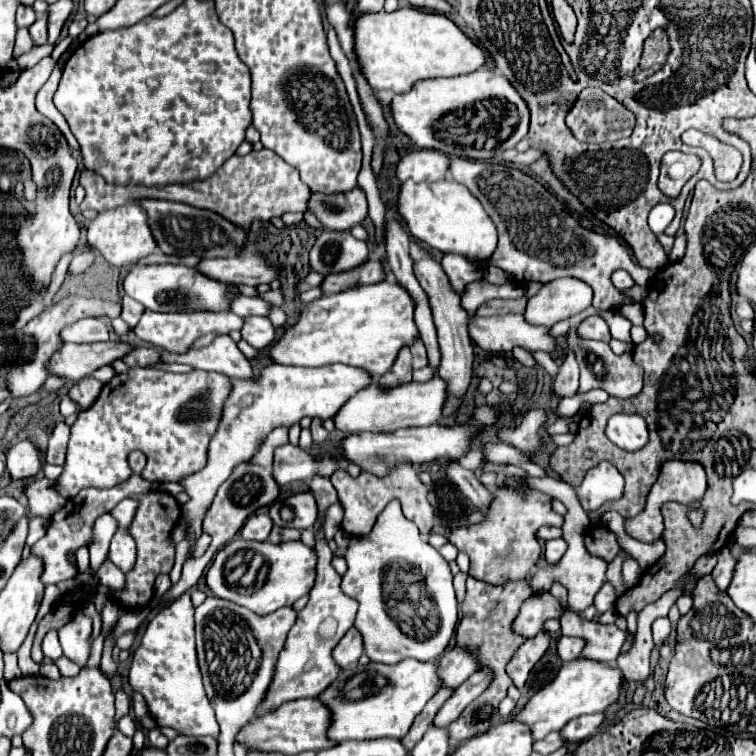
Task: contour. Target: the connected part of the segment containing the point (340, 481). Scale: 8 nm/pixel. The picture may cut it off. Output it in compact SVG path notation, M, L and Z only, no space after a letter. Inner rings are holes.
M398 467L398 471L394 471L394 475L388 475L386 479L378 479L376 475L366 475L366 473L352 479L346 471L338 471L336 475L332 475L332 485L336 487L340 505L344 509L342 529L352 537L366 535L374 527L378 513L384 511L384 507L392 499L400 499L406 519L414 521L418 525L420 533L428 533L432 529L434 511L432 511L430 503L426 501L426 485L420 483L416 467Z

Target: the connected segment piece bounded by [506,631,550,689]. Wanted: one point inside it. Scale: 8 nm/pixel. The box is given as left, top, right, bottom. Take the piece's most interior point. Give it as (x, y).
(532, 650)

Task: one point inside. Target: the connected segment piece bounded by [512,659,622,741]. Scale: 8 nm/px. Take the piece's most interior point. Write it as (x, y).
(582, 687)

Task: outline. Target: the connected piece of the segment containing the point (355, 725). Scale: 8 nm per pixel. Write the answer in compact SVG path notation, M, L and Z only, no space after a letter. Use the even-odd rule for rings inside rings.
M404 659L398 665L384 665L370 661L368 665L352 665L342 669L336 681L330 683L316 699L330 711L330 727L326 737L334 743L380 737L402 739L414 717L438 689L440 683L436 663Z

